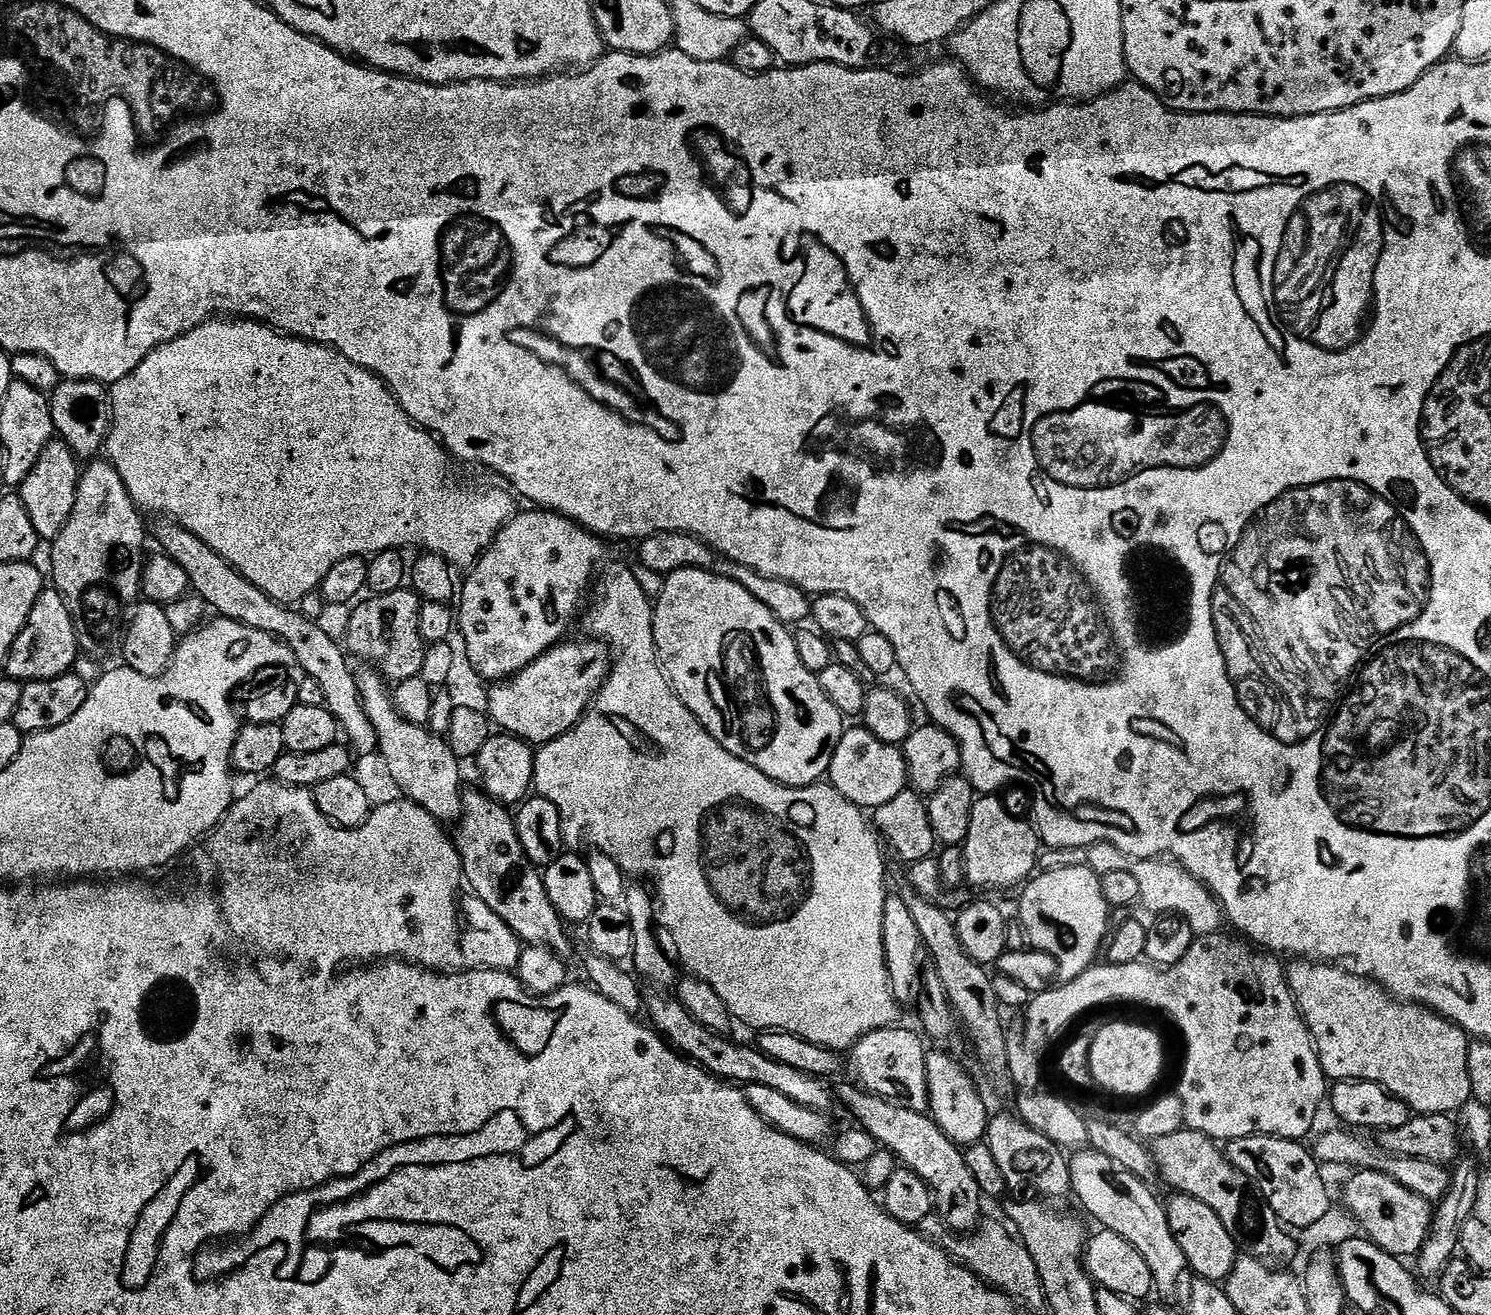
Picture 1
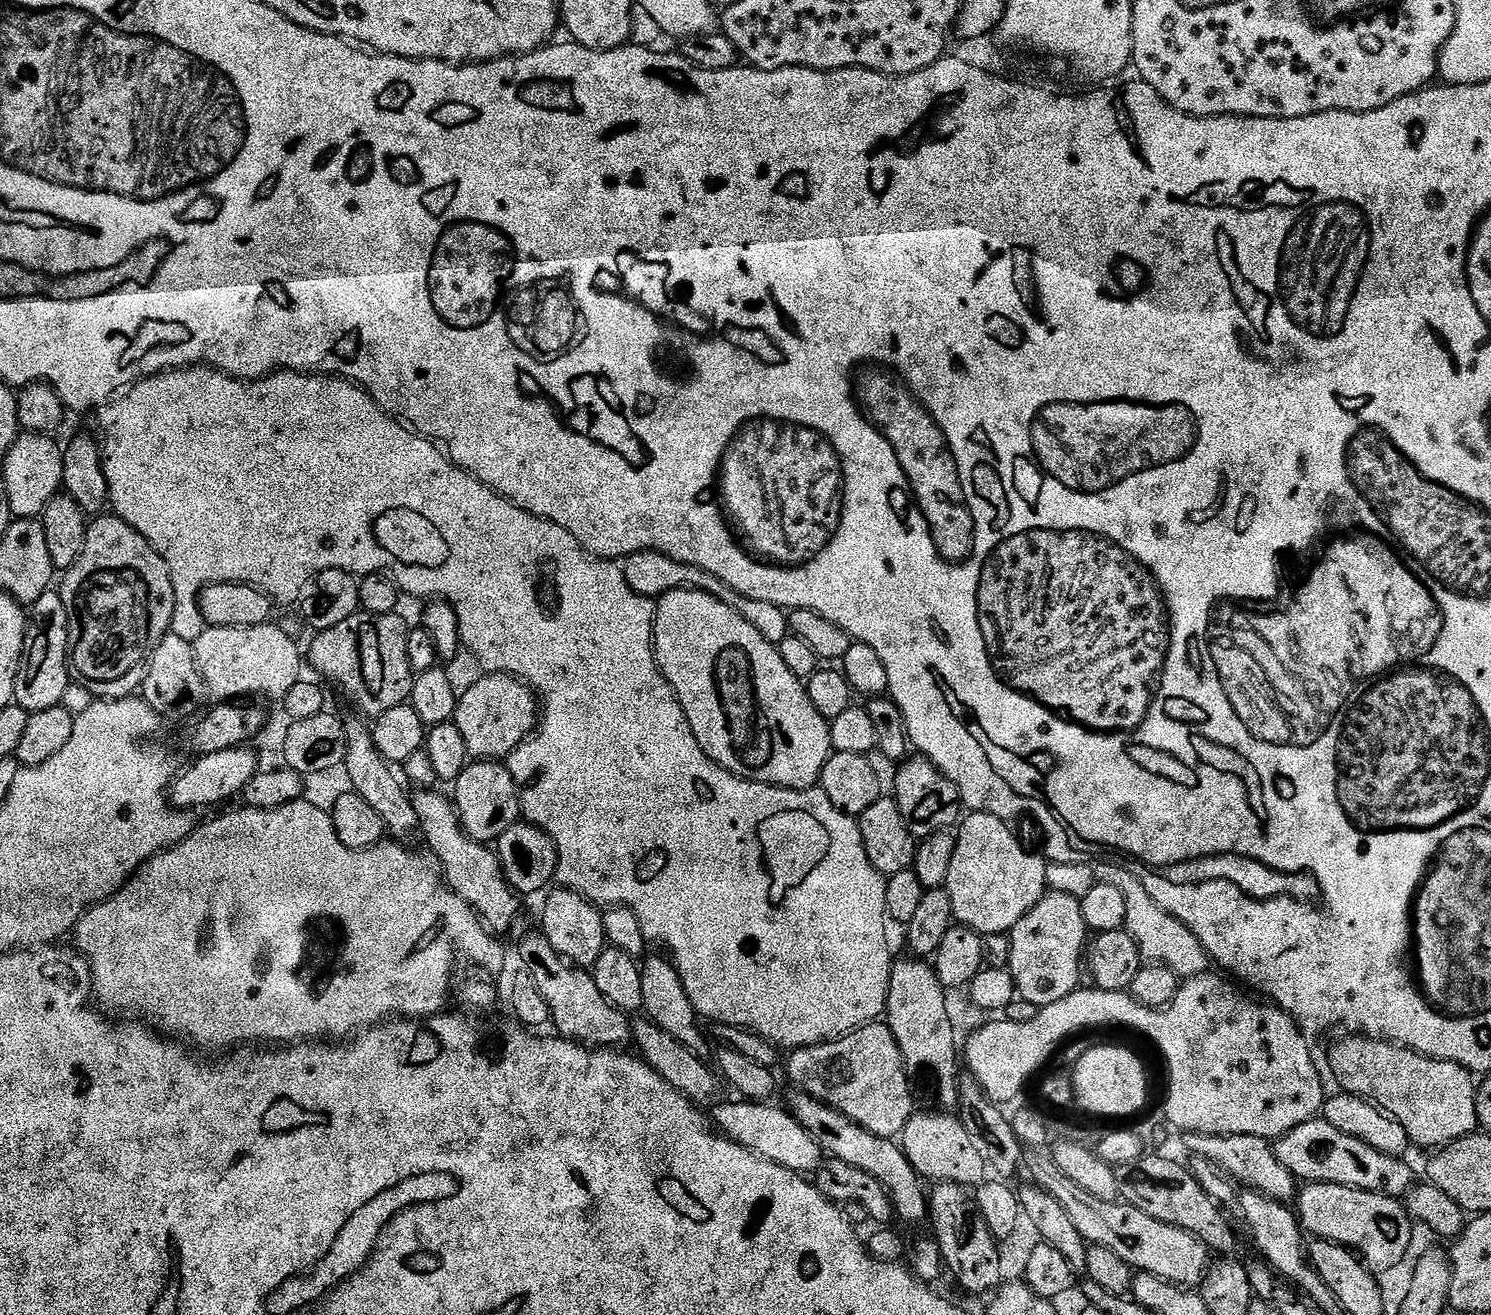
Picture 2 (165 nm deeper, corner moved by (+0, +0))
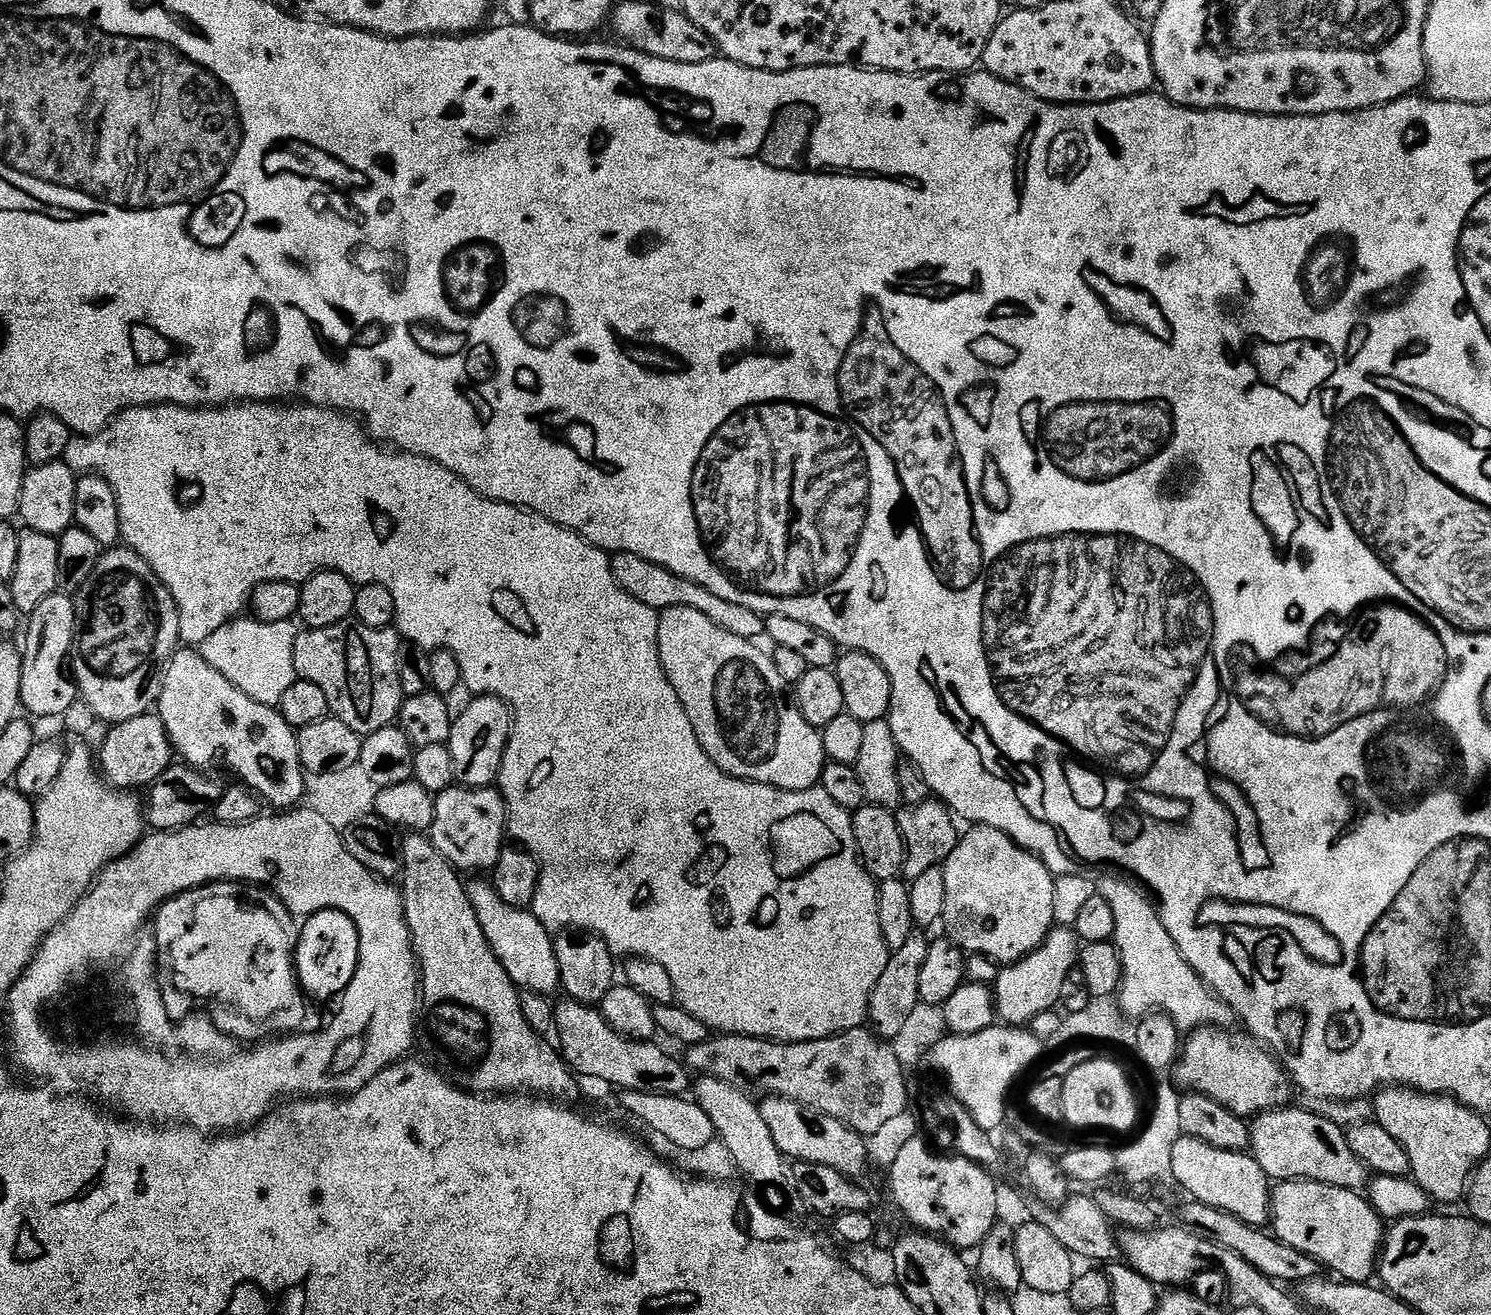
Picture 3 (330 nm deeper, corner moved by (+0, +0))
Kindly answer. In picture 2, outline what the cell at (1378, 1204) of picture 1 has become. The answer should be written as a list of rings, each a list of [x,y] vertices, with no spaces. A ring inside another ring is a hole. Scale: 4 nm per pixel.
[[[1305,1183],[1299,1189],[1298,1219],[1305,1231],[1321,1240],[1332,1240],[1355,1250],[1373,1273],[1379,1274],[1409,1255],[1414,1221],[1397,1197],[1363,1192],[1337,1184]]]

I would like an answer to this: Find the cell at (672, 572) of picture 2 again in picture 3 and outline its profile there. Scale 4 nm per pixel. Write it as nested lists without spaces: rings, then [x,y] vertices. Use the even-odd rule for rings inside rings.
[[[617,552],[612,556],[614,578],[626,594],[638,598],[638,602],[646,602],[646,606],[663,610],[665,608],[689,608],[698,610],[714,622],[714,626],[722,626],[722,630],[730,630],[730,634],[738,634],[738,638],[746,638],[753,642],[765,635],[765,617],[754,610],[746,610],[746,606],[738,606],[734,602],[726,602],[726,598],[718,598],[718,594],[710,594],[710,590],[702,590],[698,582],[690,582],[686,578],[678,578],[670,570],[658,566],[654,562],[646,562],[646,558],[638,558],[634,554]]]

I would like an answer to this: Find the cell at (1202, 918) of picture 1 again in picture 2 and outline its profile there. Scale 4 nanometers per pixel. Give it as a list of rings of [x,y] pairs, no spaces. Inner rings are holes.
[[[1100,862],[1097,864],[1100,865],[1096,868],[1095,879],[1102,884],[1118,886],[1118,890],[1122,890],[1122,894],[1126,898],[1126,922],[1124,923],[1124,928],[1132,935],[1134,942],[1138,942],[1138,950],[1145,961],[1166,967],[1181,978],[1197,976],[1209,971],[1210,957],[1208,951],[1202,946],[1202,942],[1198,942],[1196,935],[1183,922],[1171,916],[1166,910],[1162,910],[1162,906],[1158,906],[1158,902],[1154,902],[1154,898],[1150,894],[1146,894],[1146,886],[1142,886],[1142,882],[1129,868],[1125,868],[1123,864],[1111,862]]]

